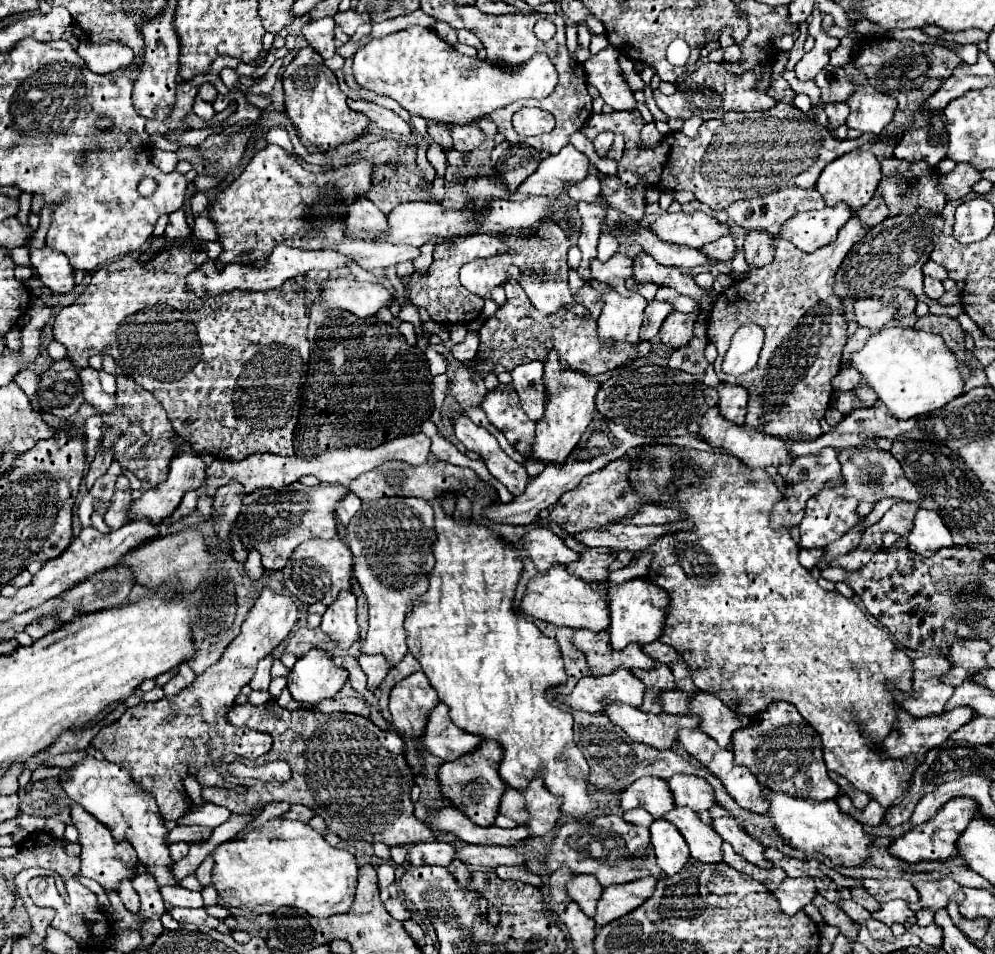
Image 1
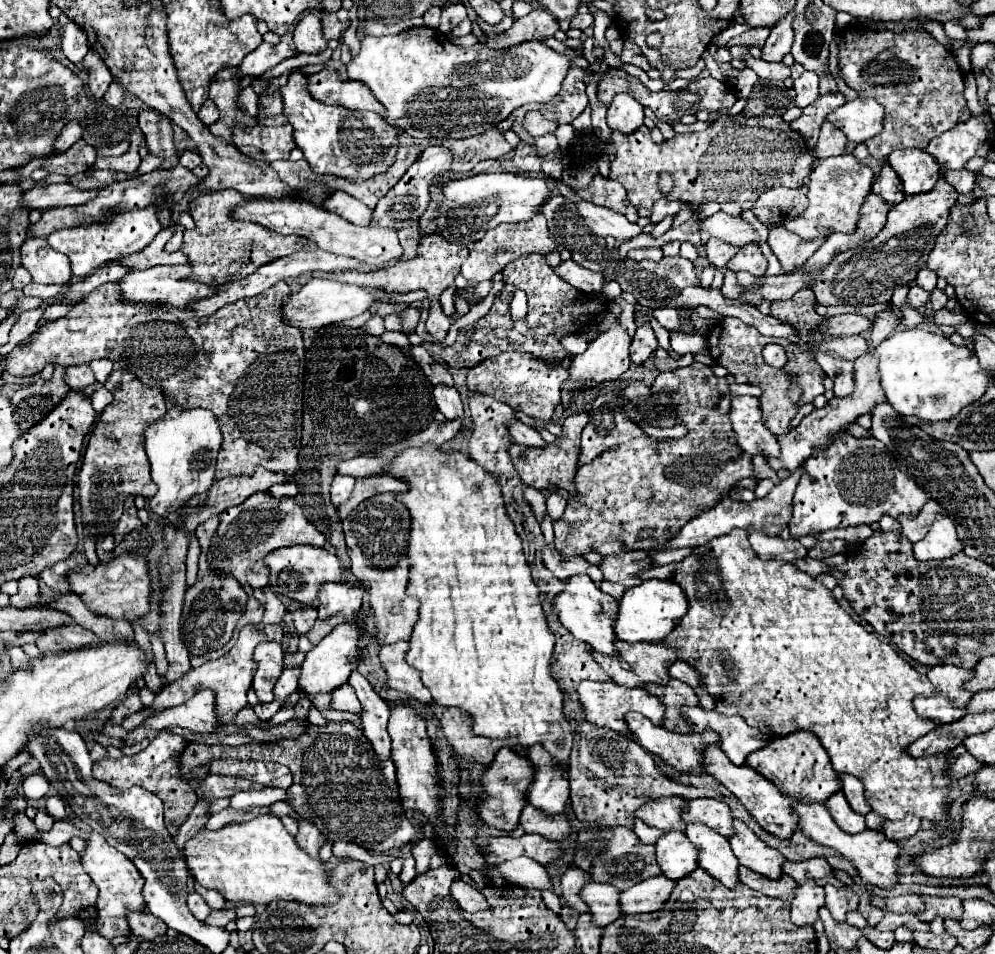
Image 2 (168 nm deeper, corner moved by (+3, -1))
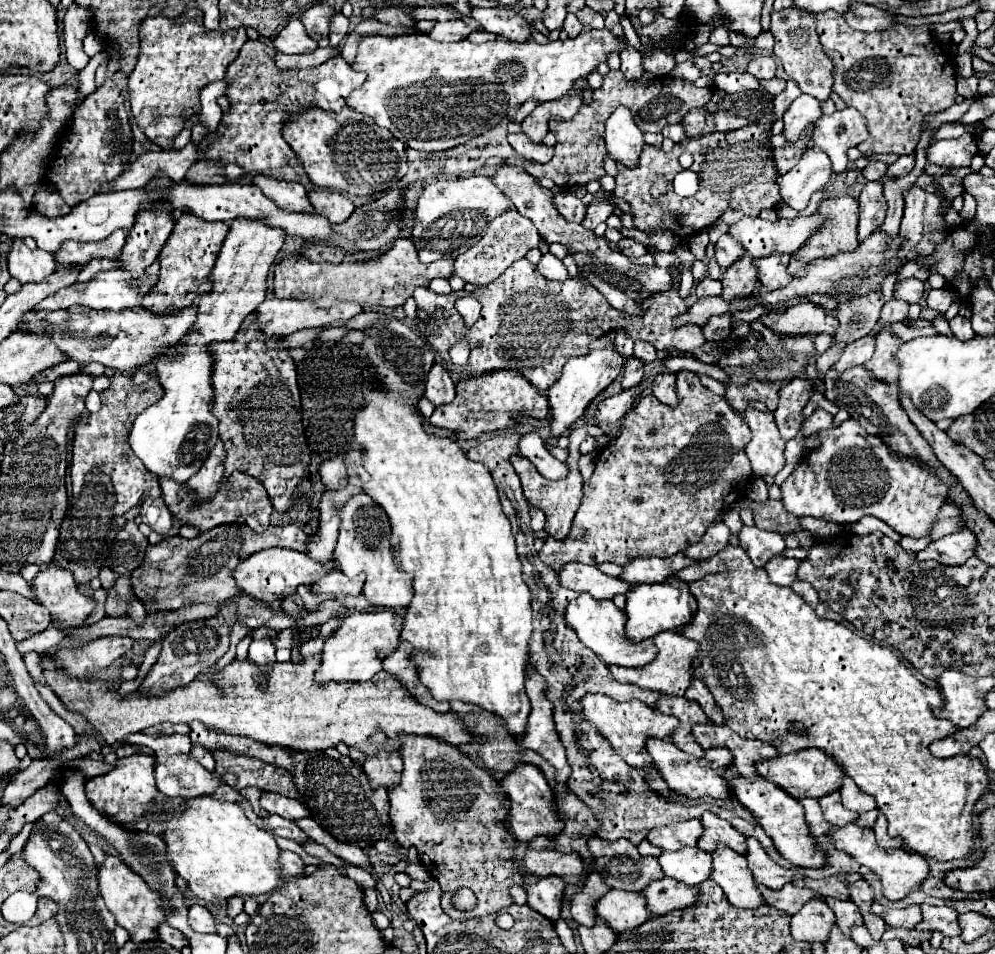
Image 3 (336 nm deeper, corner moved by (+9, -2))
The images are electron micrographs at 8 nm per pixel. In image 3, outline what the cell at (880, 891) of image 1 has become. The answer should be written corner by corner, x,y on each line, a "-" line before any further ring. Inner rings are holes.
911,905
907,909
887,909
881,919
891,927
905,927
913,929
921,921
921,909
919,905

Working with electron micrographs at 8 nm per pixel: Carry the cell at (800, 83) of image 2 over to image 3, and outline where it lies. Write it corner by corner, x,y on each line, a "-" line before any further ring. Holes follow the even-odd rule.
799,95
789,111
785,113
783,117
783,123
785,123
785,129
783,129
783,135
785,135
785,141
791,145
791,143
797,143
801,139
801,135
811,127
815,129
815,121
819,121
821,117
821,107
819,107
819,101
811,95

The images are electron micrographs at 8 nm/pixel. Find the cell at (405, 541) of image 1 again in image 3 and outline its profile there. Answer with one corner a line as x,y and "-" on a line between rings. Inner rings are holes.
359,493
351,497
341,509
341,529
339,529
339,541
333,553
333,559
339,563
341,571
347,577
355,577
359,573
367,575
363,595
371,603
379,603
387,609
393,607
407,607
413,589
411,589
411,577
407,577
403,571
397,569
395,559
393,559
393,547
389,543
391,537
391,527
385,511
365,493

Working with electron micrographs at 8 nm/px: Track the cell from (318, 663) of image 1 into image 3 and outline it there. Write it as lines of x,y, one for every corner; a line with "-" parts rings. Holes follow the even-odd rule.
393,611
381,613
351,613
345,617
339,631
335,631
323,647
323,663
315,673
319,683
325,681
367,681
383,669
383,657
395,651
401,641
403,617

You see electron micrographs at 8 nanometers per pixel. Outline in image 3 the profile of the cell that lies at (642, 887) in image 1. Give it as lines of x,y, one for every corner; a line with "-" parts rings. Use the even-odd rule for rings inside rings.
663,877
661,881
653,881
643,895
647,897
647,907
657,915
667,915
675,909
687,909
697,905
699,887
697,885
683,885
671,877

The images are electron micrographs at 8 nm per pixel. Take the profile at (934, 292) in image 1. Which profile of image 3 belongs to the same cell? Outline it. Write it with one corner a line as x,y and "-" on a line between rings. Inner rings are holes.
891,299
883,305
881,309
881,317
879,317
879,323
873,327
871,333
879,333
881,325
889,325
889,323
897,323
897,321
905,321
907,317
907,309
909,305
905,301
899,301
899,299

